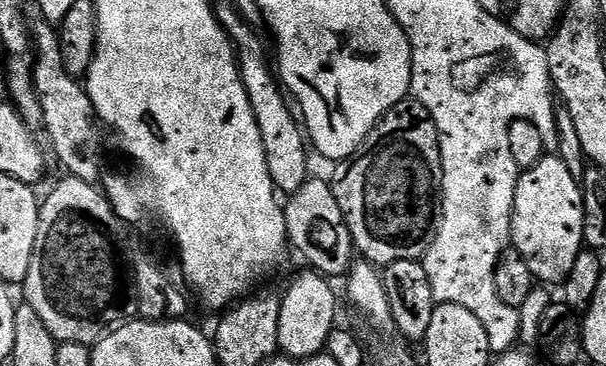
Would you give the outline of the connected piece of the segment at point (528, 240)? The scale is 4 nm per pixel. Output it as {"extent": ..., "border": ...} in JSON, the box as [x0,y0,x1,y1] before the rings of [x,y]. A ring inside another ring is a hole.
{"extent":[510,154,584,285],"border":[[[547,154],[535,167],[519,174],[510,226],[513,250],[524,257],[535,280],[542,285],[565,283],[576,257],[584,250],[584,201],[579,180],[568,173],[557,154]]]}

